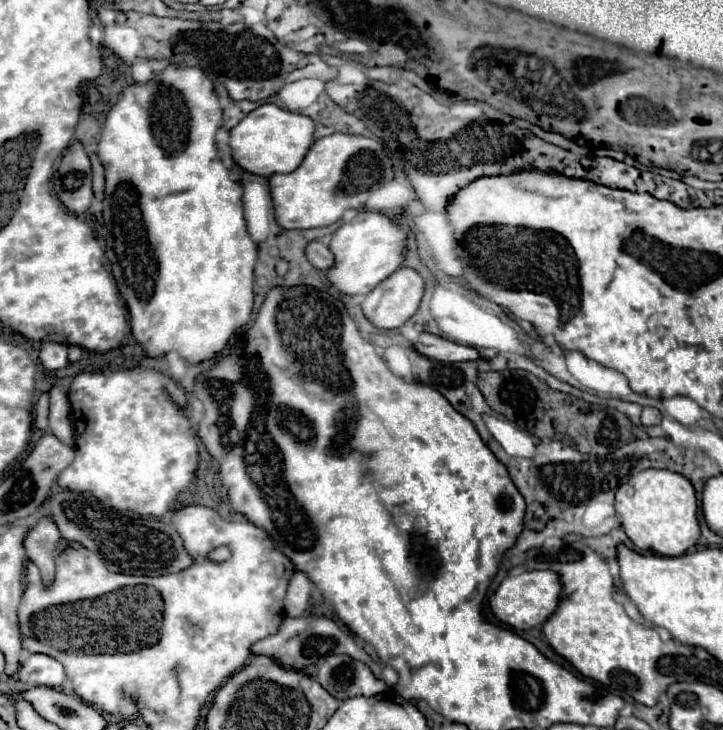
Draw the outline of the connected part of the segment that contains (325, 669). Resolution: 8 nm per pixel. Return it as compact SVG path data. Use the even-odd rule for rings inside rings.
M345 655L327 657L317 671L317 681L335 699L349 699L357 695L377 695L389 689L385 681L377 681L363 661Z

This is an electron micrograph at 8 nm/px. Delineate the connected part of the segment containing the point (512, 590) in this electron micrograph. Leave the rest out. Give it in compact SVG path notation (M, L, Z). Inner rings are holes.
M527 571L515 577L505 577L495 589L495 593L489 597L491 613L503 623L517 631L527 631L531 627L541 625L557 607L561 593L561 583L557 573L553 571Z

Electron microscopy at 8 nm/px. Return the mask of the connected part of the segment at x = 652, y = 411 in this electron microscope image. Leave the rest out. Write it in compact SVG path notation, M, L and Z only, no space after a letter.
M645 407L641 413L641 423L643 425L659 425L661 423L661 411L655 407Z

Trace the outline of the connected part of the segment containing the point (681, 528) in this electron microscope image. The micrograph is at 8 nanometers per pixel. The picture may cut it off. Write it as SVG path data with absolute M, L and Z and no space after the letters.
M669 469L639 471L623 483L615 495L615 513L635 547L667 557L683 555L697 545L701 537L697 511L697 495L691 481Z

